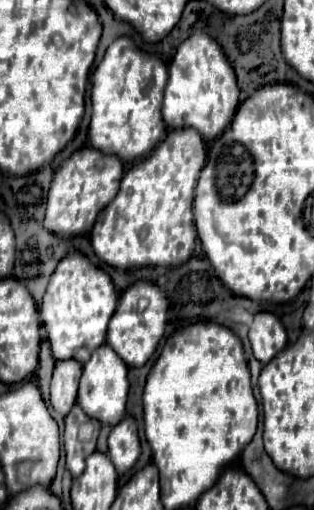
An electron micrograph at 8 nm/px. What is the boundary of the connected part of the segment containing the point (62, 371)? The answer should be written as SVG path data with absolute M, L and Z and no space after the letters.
M73 359L57 363L51 379L51 405L63 417L71 411L77 401L77 379L81 377L81 365Z

